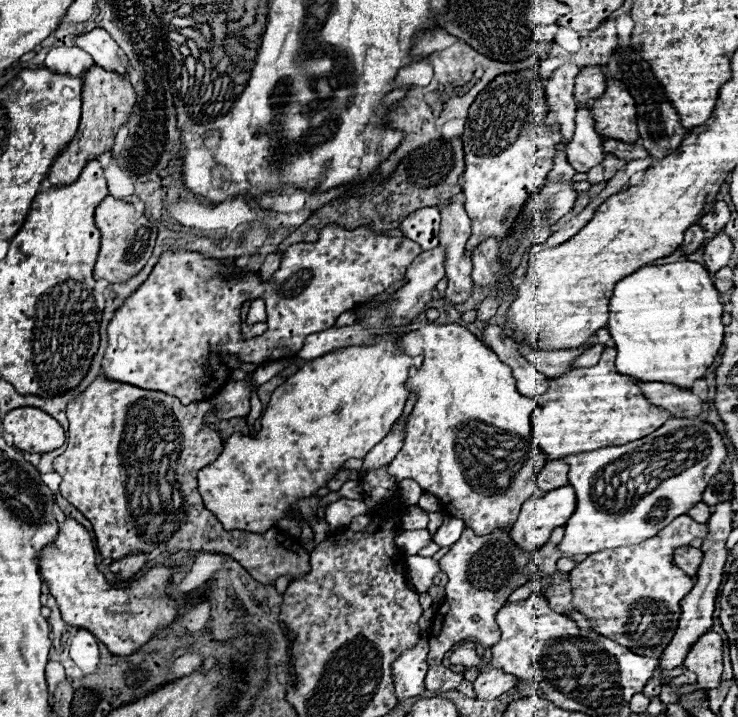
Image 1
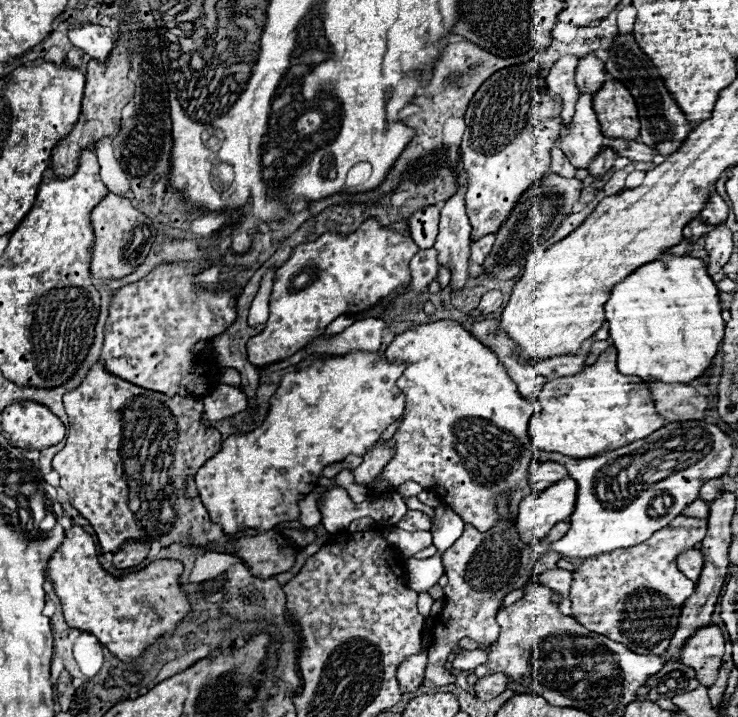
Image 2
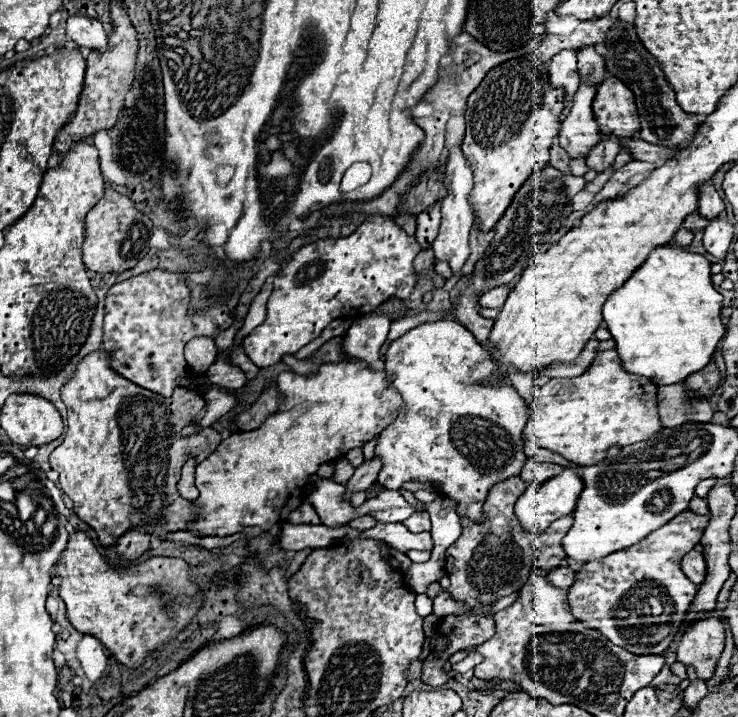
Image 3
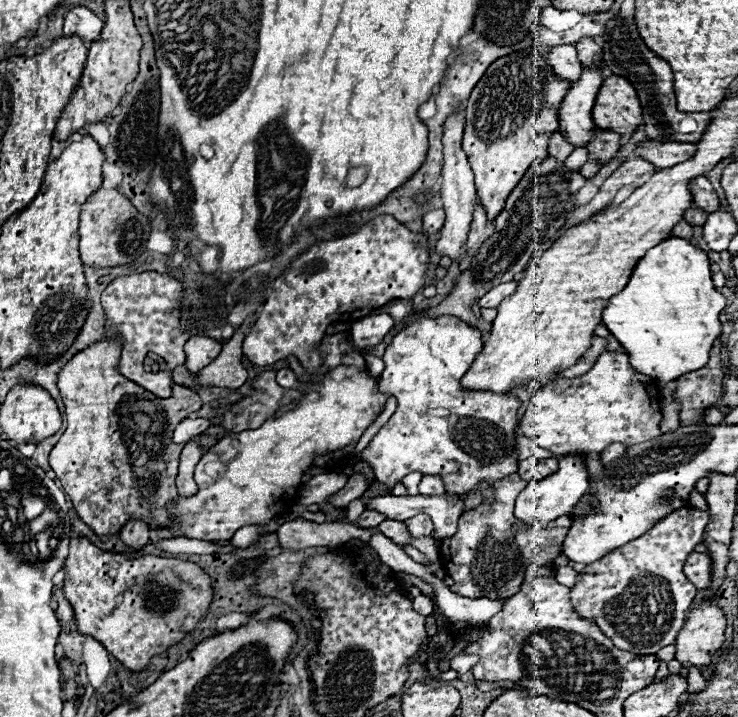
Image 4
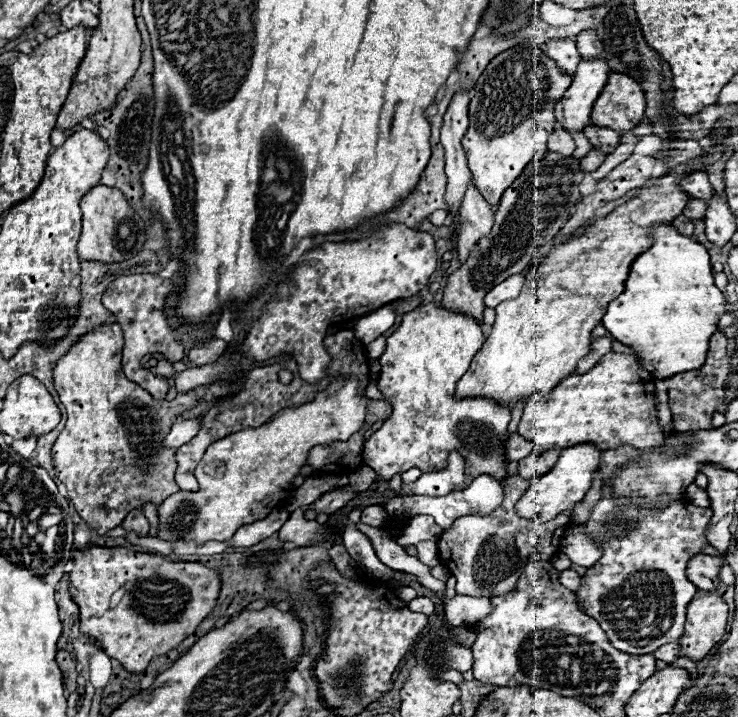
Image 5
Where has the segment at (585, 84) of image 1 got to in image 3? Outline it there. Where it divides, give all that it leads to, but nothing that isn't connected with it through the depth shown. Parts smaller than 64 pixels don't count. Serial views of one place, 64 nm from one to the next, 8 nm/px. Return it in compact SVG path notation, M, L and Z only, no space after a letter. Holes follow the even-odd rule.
M594 46L578 50L578 72L582 80L600 84L604 80L604 58L596 52Z

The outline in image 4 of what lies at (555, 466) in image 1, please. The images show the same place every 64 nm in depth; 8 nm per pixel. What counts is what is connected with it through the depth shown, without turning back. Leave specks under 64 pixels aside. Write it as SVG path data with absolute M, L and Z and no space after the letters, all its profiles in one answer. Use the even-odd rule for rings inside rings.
M528 458L528 460L522 460L518 462L518 474L526 480L526 482L532 482L532 480L540 480L540 478L546 478L550 476L552 472L558 470L558 458Z

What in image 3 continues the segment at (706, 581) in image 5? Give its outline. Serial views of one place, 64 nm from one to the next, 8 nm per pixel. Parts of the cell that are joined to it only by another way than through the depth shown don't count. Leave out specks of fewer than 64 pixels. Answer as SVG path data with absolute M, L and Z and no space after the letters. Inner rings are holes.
M692 550L682 558L682 572L696 584L700 586L706 578L706 560L700 552Z

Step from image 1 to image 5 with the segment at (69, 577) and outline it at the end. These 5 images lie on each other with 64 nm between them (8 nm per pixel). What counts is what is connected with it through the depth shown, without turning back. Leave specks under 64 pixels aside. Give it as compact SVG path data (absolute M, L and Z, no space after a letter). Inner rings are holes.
M92 546L88 548L86 552L80 552L76 550L74 552L74 568L70 572L70 596L74 598L74 602L80 606L80 630L88 636L92 636L96 642L100 642L102 650L110 656L110 658L116 658L124 670L128 672L144 672L150 664L152 658L156 656L162 656L170 650L174 650L184 638L188 638L190 634L194 634L194 630L200 626L200 622L212 612L212 608L216 606L216 600L218 600L218 594L220 594L220 574L218 570L214 568L206 568L204 564L200 562L172 562L168 558L160 558L160 556L152 556L152 554L142 554L142 552L132 552L132 550L126 550L126 548L98 548L98 546Z

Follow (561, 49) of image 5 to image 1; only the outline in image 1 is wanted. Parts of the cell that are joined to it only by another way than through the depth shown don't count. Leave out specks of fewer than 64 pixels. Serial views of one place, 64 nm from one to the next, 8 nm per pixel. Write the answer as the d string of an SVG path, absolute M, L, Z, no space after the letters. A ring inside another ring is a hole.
M572 62L562 64L554 74L544 82L546 86L546 100L550 106L548 124L558 122L562 132L562 142L566 144L572 138L574 116L576 116L576 100L574 100L574 78L578 74L578 66Z

